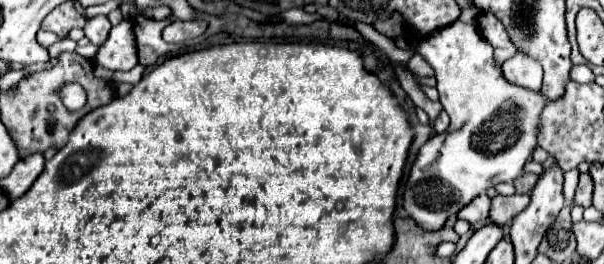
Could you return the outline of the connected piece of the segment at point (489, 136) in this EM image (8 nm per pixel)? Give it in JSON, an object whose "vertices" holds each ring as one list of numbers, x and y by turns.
{"vertices":[[455,20,453,24,421,40,417,52,433,66,439,100,451,118,447,132,435,134,421,146,403,190,403,208,407,214,421,228,433,232,441,230,449,216,455,216,471,200,487,192,487,188,495,188,501,182,513,182,525,172,525,164,531,160,533,150,537,148,541,112,547,104,547,98,541,92,511,84,493,58,493,46,479,34,477,28,473,28,473,24,469,26,461,20]]}

